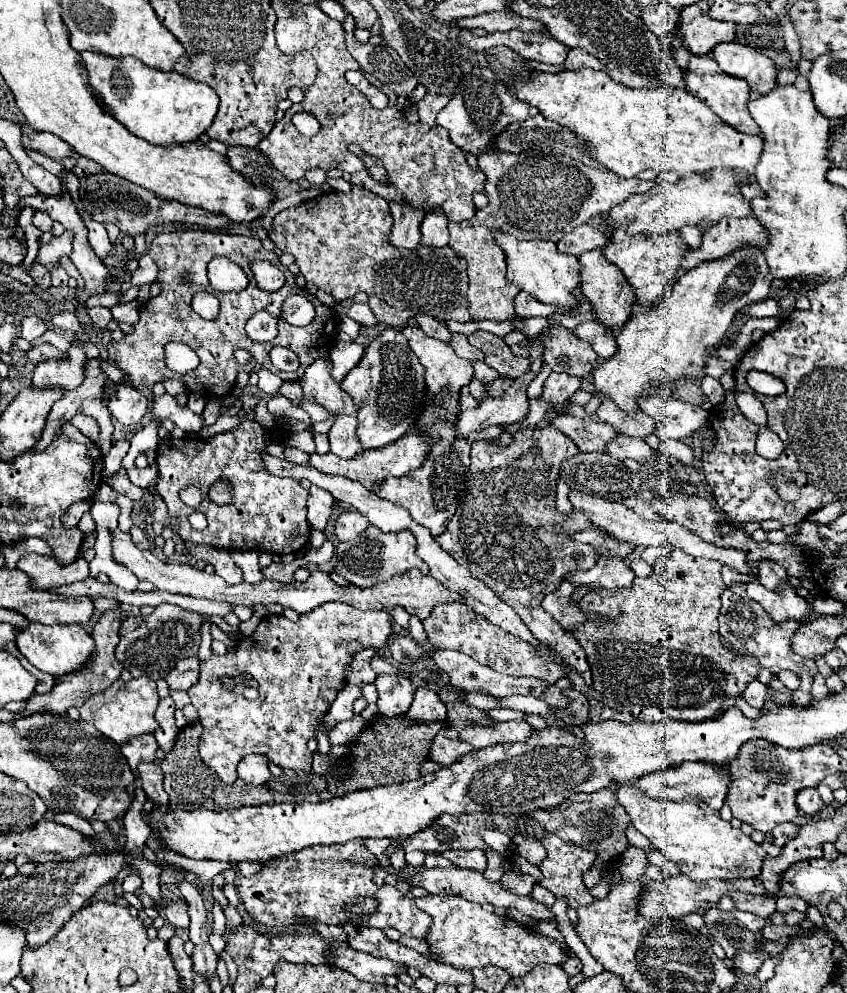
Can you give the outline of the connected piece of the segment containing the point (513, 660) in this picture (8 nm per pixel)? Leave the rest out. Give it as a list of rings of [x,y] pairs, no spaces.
[[[459,601],[439,603],[433,609],[433,613],[429,615],[429,619],[425,619],[423,623],[425,623],[427,637],[431,639],[435,649],[455,649],[455,651],[467,653],[473,659],[477,659],[481,665],[487,665],[505,675],[531,675],[531,677],[543,679],[547,683],[555,683],[557,679],[565,677],[563,667],[557,667],[557,665],[563,665],[561,661],[555,659],[555,663],[553,663],[551,657],[539,657],[531,649],[531,645],[509,635],[507,631],[499,629],[497,625],[489,623],[485,617],[475,615],[465,603],[459,603]]]

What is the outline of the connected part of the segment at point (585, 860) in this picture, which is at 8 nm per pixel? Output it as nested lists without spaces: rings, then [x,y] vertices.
[[[533,821],[527,823],[525,831],[527,831],[527,835],[537,837],[537,839],[545,845],[545,849],[547,849],[547,859],[545,859],[545,861],[541,863],[541,867],[539,867],[541,873],[543,873],[541,885],[543,885],[545,889],[549,889],[555,897],[567,897],[567,899],[569,899],[569,907],[573,907],[573,909],[577,909],[577,907],[581,907],[581,905],[593,903],[593,897],[591,897],[589,889],[587,889],[585,883],[583,883],[583,873],[593,865],[595,853],[589,853],[589,851],[585,851],[585,849],[581,849],[581,847],[577,847],[577,845],[567,845],[567,843],[563,843],[557,835],[551,835],[551,833],[543,831],[543,829],[541,829],[537,823],[533,823]]]

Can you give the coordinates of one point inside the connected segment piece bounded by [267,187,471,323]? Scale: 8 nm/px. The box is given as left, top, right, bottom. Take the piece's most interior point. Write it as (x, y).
(340, 241)

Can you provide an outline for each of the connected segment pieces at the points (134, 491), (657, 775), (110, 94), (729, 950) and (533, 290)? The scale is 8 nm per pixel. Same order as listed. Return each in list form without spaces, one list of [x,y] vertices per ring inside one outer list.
[[[121,467],[115,475],[107,475],[107,477],[105,477],[105,483],[107,483],[109,487],[113,487],[117,493],[129,497],[131,501],[139,501],[139,499],[143,497],[143,493],[145,493],[145,489],[135,487],[135,485],[129,481],[127,471],[125,471],[123,467]]]
[[[681,763],[681,767],[669,767],[669,771],[653,771],[633,783],[633,787],[641,789],[651,799],[665,799],[665,801],[683,801],[683,799],[701,799],[715,811],[721,809],[729,789],[731,777],[727,771],[717,771],[717,767],[709,763]]]
[[[83,51],[85,69],[89,73],[89,85],[101,99],[107,113],[123,123],[133,135],[153,145],[175,145],[197,141],[205,133],[219,107],[217,93],[199,81],[183,77],[177,71],[161,71],[147,67],[135,57],[107,57],[101,53]]]
[[[709,907],[703,913],[703,921],[709,929],[709,935],[725,949],[729,959],[733,959],[733,955],[739,951],[755,951],[755,935],[743,923],[739,923],[731,911]]]
[[[493,231],[493,237],[505,253],[507,279],[511,283],[515,283],[519,289],[527,291],[541,303],[551,303],[551,305],[563,307],[565,311],[569,311],[577,305],[577,299],[573,297],[573,289],[581,281],[581,263],[577,257],[557,251],[555,243],[551,243],[551,241],[541,241],[541,239],[521,241],[503,231]]]

